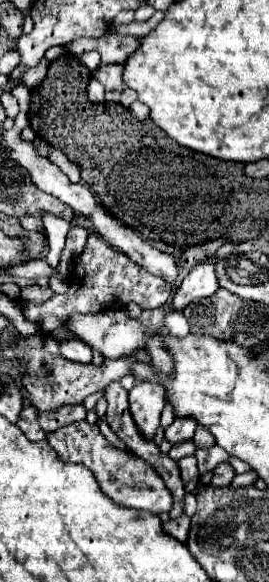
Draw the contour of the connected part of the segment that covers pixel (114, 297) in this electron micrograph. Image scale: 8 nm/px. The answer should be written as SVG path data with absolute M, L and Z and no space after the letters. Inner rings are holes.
M89 233L87 245L83 253L73 261L71 275L69 275L69 289L63 295L53 295L45 303L25 301L21 299L23 315L37 323L37 319L51 319L57 329L61 329L63 319L67 313L97 313L105 309L119 309L129 303L137 303L143 309L153 309L165 305L165 301L171 297L172 286L160 277L151 275L145 269L141 269L137 263L129 261L125 253L109 245L101 235ZM135 291L135 295L133 295Z

